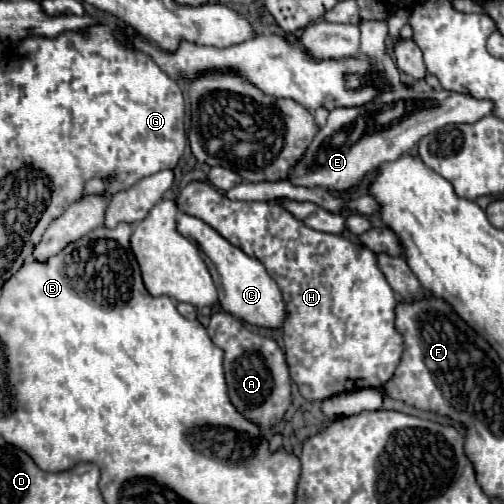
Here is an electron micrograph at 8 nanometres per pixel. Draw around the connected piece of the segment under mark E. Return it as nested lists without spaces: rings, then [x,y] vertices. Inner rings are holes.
[[[366,20],[360,24],[360,32],[360,54],[378,56],[386,66],[394,88],[378,94],[378,98],[374,98],[374,102],[368,102],[366,106],[330,110],[326,126],[320,128],[302,160],[290,170],[292,184],[322,186],[330,192],[342,192],[358,184],[366,176],[366,172],[374,170],[376,166],[394,162],[402,154],[408,154],[426,134],[446,124],[470,124],[482,120],[486,114],[494,114],[494,102],[478,100],[470,94],[450,90],[412,92],[408,86],[400,84],[394,60],[384,54],[388,36],[386,20]]]

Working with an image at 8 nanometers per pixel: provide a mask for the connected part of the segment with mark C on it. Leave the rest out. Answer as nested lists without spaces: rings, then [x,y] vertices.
[[[190,214],[178,216],[178,232],[200,246],[202,259],[216,287],[223,290],[224,295],[220,295],[218,300],[228,314],[242,318],[244,322],[248,322],[252,326],[260,326],[260,328],[268,328],[268,330],[282,328],[282,322],[288,318],[282,292],[280,292],[278,284],[268,276],[266,268],[256,258],[246,256],[240,248],[232,246],[226,238],[222,238],[206,222],[202,222],[200,218],[190,216]]]

